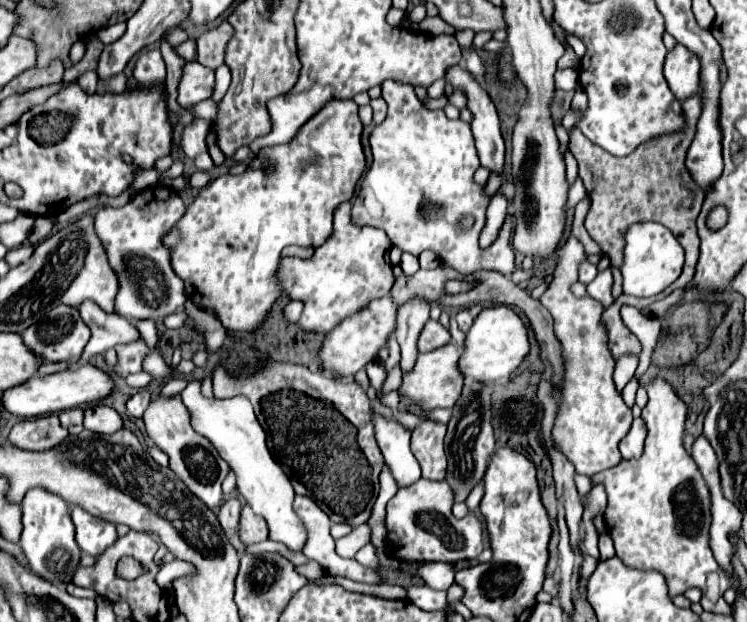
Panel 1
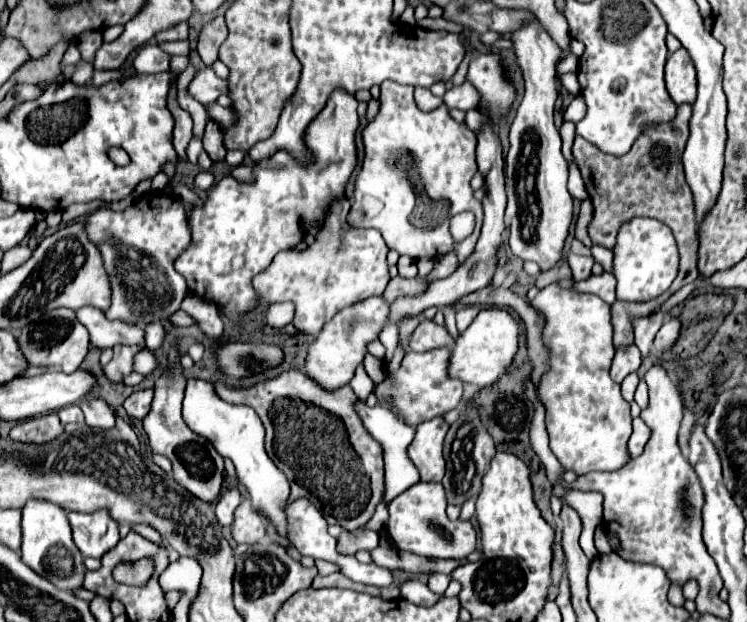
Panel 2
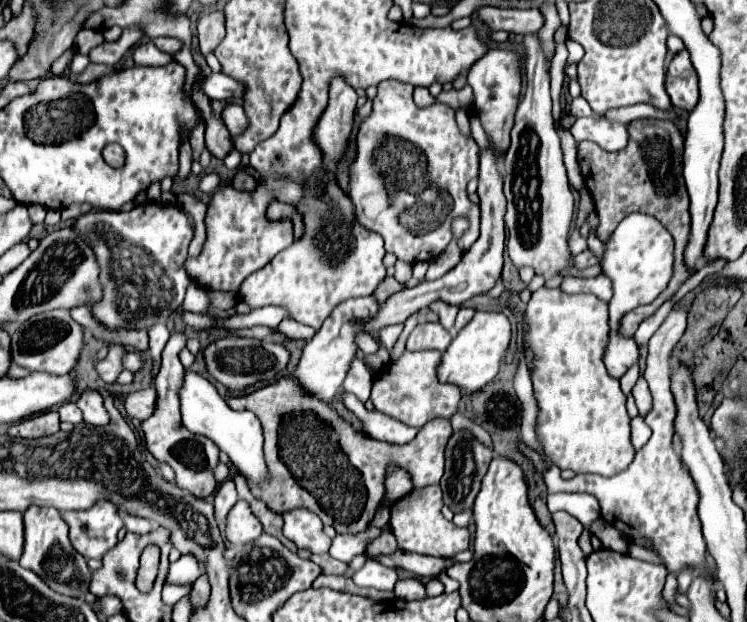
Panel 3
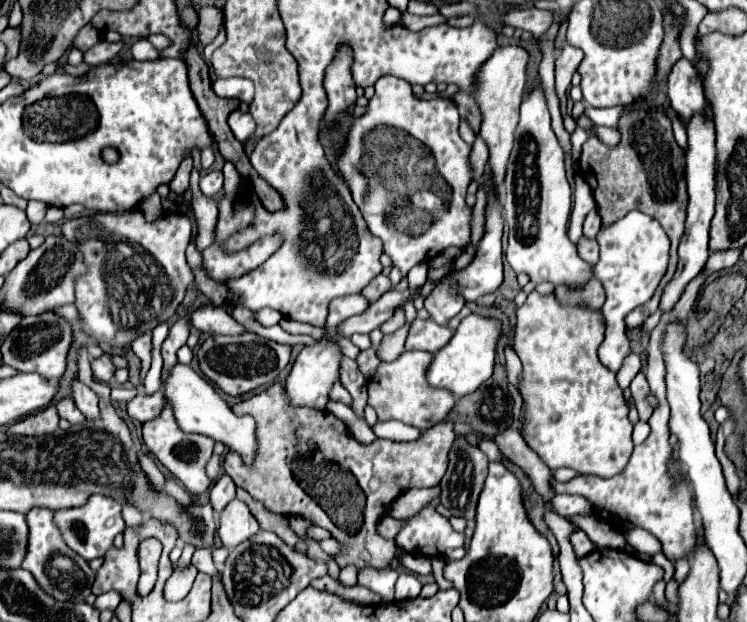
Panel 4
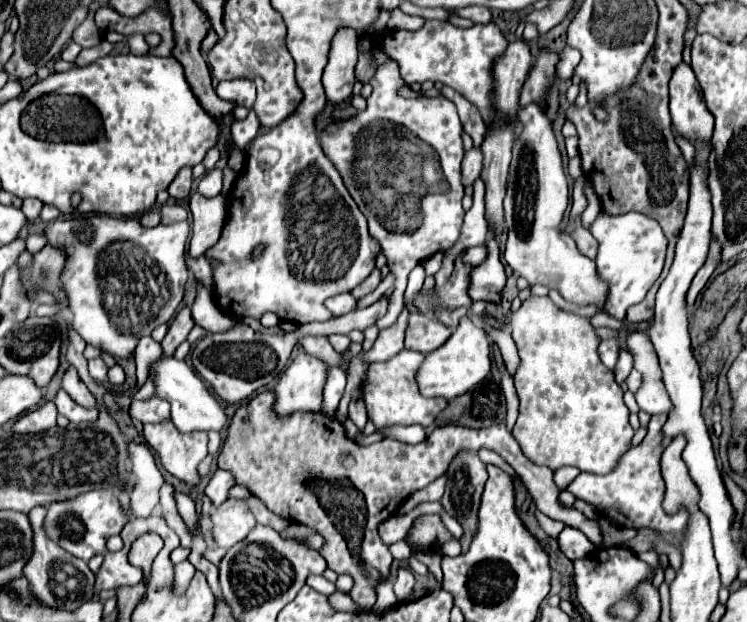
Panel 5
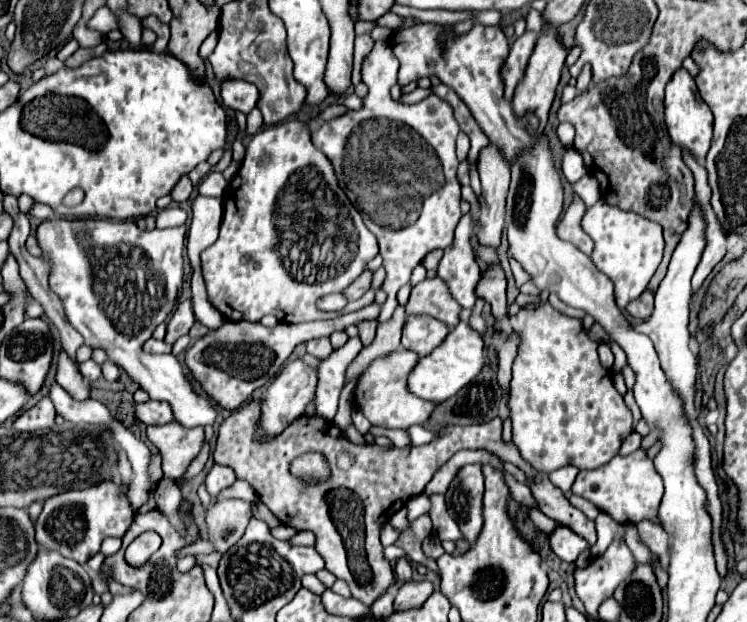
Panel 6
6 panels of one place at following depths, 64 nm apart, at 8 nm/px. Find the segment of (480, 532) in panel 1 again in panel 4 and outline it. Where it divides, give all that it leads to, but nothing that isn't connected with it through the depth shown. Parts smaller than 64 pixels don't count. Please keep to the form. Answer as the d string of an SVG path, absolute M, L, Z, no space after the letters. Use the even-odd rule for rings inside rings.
M440 498L428 502L418 514L404 518L402 528L396 536L396 544L414 554L442 556L450 548L464 546L464 532L456 532L452 524L436 512Z

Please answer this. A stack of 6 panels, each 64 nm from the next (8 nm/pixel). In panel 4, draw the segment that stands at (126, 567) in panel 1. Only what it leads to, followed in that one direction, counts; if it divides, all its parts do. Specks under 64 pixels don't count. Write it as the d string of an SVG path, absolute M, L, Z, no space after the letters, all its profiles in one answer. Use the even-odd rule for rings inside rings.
M140 546L138 550L138 560L140 560L140 582L138 582L138 594L146 596L156 582L158 574L158 560L162 554L162 546Z

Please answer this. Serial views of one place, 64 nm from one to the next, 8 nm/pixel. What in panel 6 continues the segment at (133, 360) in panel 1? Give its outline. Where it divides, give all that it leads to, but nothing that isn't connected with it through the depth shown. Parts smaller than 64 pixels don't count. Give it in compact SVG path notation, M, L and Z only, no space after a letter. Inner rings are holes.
M94 360L82 362L82 364L80 364L80 372L82 372L82 376L88 378L88 380L98 380L98 378L102 376L102 368L100 368L100 364L96 364Z

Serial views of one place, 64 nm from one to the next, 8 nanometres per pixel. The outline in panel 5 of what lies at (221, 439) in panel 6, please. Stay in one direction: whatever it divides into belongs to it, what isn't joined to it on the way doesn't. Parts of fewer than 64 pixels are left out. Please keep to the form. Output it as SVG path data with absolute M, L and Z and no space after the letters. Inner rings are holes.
M266 390L236 410L228 428L226 444L218 456L218 466L234 474L236 484L246 486L270 512L280 514L290 522L316 528L326 540L320 554L328 562L328 568L338 574L346 572L354 576L356 582L348 592L354 602L372 602L374 606L376 592L372 588L374 578L370 576L390 574L392 554L378 536L378 524L390 518L406 496L440 478L454 452L460 452L460 448L470 448L470 452L490 448L498 452L516 470L516 474L522 476L522 482L530 490L540 512L564 522L566 526L580 528L592 544L602 546L602 528L598 520L590 520L582 512L564 508L558 502L560 490L552 480L552 470L528 460L504 424L480 430L460 428L454 424L436 426L424 442L414 446L396 440L380 440L378 444L362 448L344 436L346 430L336 418L330 418L324 412L294 412L290 416L280 416L272 408L274 402L274 392ZM354 524L364 528L358 558L350 552L342 534L342 530L350 530Z

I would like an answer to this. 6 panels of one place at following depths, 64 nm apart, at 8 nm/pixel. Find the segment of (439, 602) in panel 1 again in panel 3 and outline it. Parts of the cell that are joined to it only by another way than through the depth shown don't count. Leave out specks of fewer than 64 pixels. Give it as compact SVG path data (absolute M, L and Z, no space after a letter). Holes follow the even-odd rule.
M418 578L398 580L394 594L396 594L396 598L402 598L402 600L424 600L424 598L428 598L426 588Z

